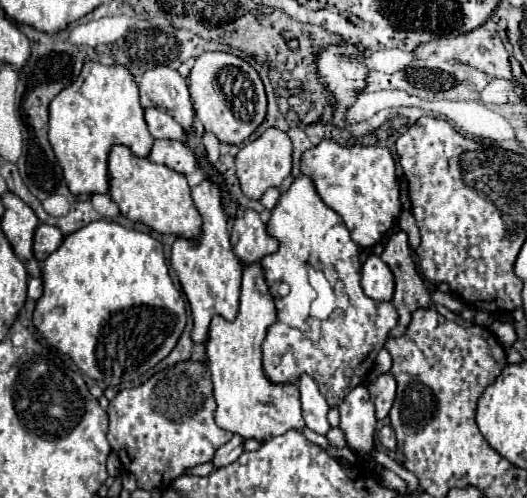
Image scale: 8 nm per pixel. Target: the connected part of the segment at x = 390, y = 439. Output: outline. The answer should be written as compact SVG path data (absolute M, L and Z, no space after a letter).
M382 427L380 431L378 431L378 441L380 441L380 445L382 447L386 447L386 449L396 449L396 435L394 435L394 431L392 431L392 427Z

